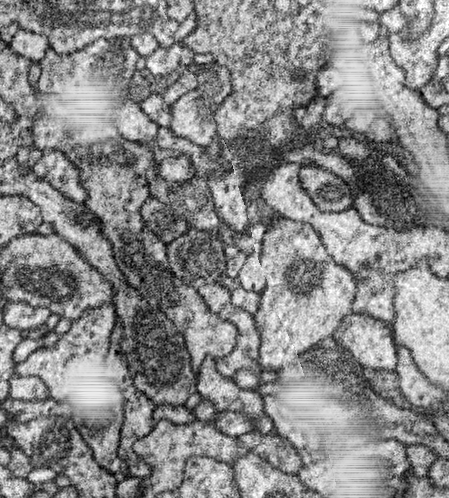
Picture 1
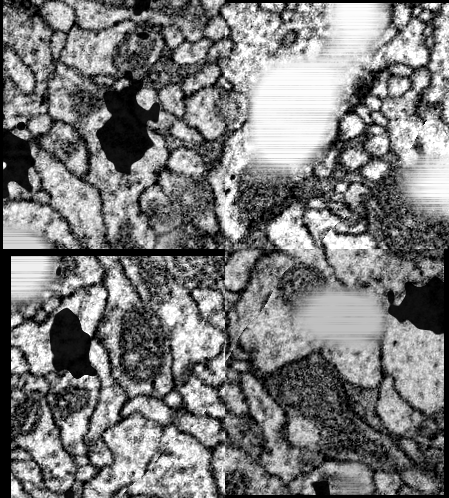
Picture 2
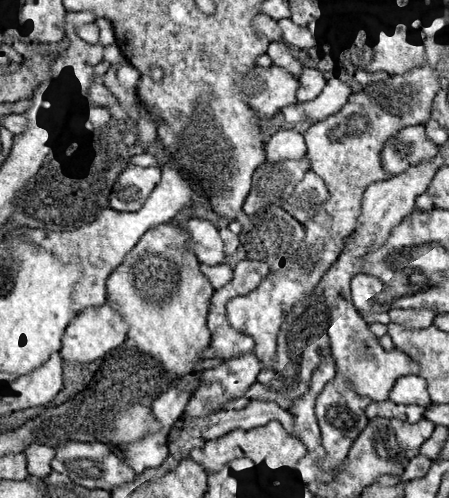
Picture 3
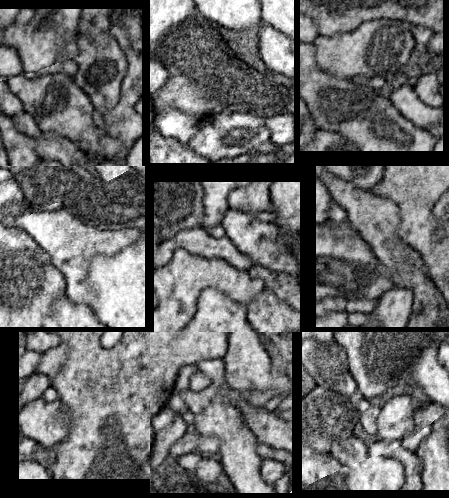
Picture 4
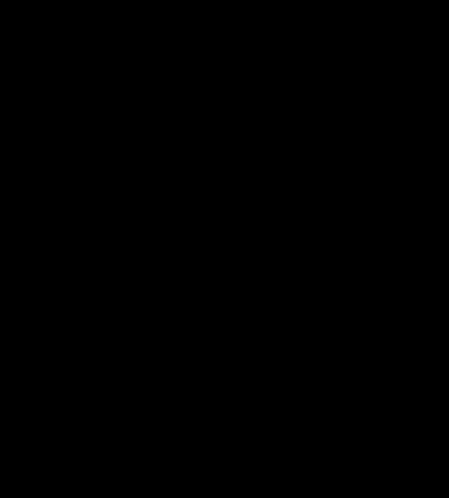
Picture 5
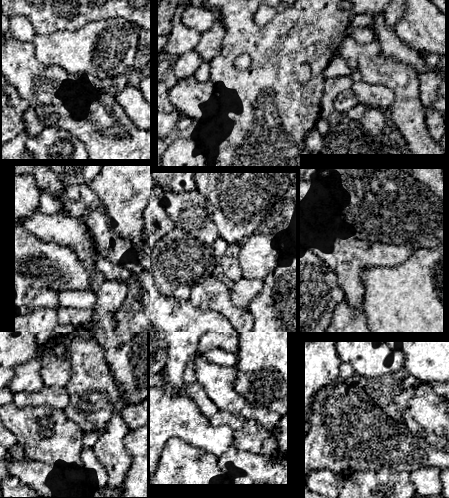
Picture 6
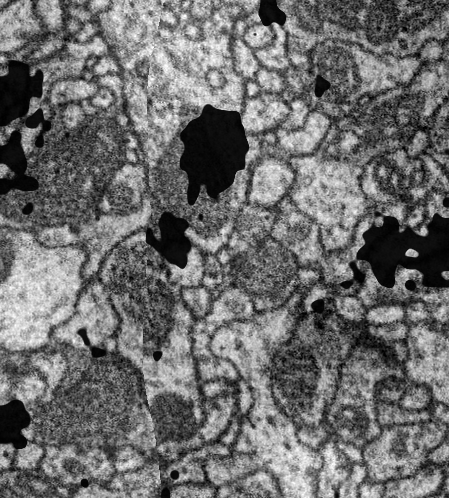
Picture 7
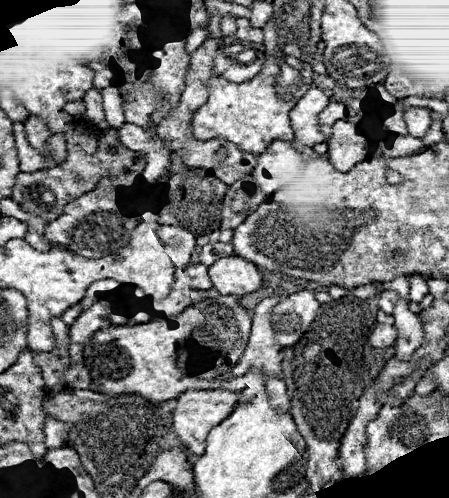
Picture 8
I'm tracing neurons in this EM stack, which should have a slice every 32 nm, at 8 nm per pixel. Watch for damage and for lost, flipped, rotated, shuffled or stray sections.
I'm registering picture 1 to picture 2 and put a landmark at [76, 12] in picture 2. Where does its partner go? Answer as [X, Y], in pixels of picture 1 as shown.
[47, 40]

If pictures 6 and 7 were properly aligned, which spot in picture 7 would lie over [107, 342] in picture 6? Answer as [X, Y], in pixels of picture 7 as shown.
[338, 360]

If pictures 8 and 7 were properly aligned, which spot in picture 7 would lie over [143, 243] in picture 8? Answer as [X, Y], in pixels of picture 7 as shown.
[270, 341]

